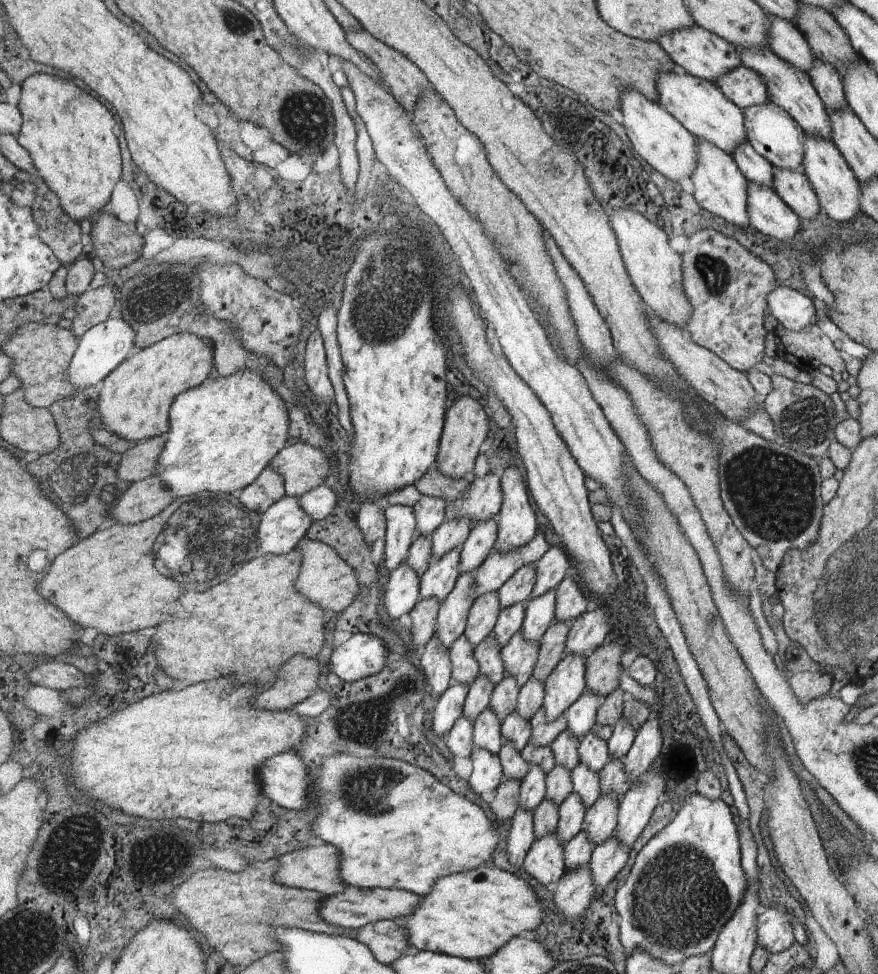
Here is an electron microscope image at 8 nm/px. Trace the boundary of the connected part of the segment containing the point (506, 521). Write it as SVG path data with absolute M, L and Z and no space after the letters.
M516 466L506 468L500 481L503 505L496 517L497 540L494 550L508 553L526 546L536 537L538 522L520 470Z

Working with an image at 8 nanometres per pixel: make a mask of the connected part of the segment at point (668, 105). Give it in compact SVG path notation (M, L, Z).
M681 69L658 74L659 104L675 117L698 141L707 141L732 155L746 140L743 110L735 101L728 100L714 82L696 80Z

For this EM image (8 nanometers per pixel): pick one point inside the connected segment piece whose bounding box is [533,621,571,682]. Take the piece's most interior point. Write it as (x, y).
(552, 645)

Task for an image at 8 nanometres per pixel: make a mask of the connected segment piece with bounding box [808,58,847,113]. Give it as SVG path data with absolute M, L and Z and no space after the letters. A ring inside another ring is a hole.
M814 58L808 74L828 113L846 107L847 100L844 96L841 76L832 64Z

